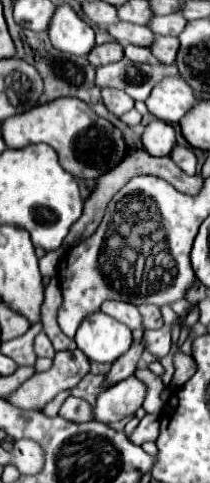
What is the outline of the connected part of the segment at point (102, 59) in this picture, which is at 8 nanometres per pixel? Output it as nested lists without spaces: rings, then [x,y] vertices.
[[[109,42],[109,44],[95,46],[89,52],[89,62],[93,66],[103,66],[103,64],[109,64],[109,62],[117,62],[121,58],[123,58],[123,46],[117,44],[117,42]]]

